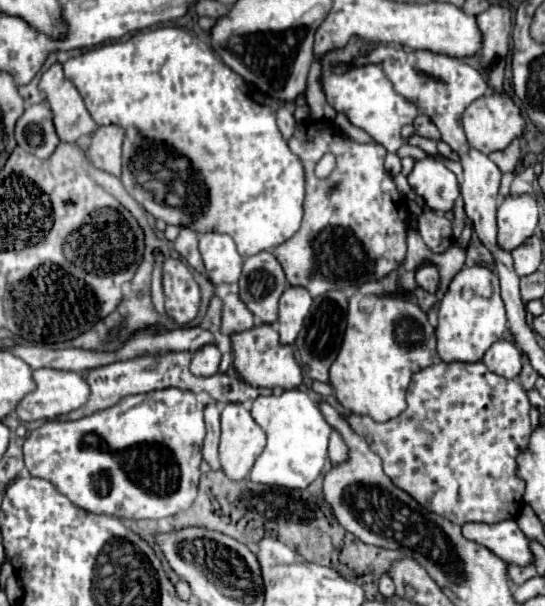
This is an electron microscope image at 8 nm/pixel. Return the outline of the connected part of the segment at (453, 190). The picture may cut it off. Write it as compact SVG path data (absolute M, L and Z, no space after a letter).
M424 158L414 164L408 184L420 198L424 198L428 208L438 212L450 212L460 196L456 176L442 162L432 158Z

